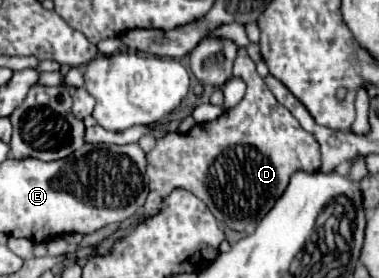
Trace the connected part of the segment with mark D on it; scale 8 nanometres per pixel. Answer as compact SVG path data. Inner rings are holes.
M245 47L239 49L239 55L235 59L233 75L243 79L247 85L245 97L241 103L229 111L225 111L219 119L209 121L209 123L199 123L187 133L169 133L163 137L163 153L159 153L159 161L163 159L163 179L149 179L149 195L143 205L145 215L153 215L159 211L161 201L175 189L183 187L191 193L195 193L199 199L207 203L211 213L219 219L229 229L235 231L245 231L249 223L259 223L263 215L275 205L279 195L285 191L291 175L297 169L303 171L317 171L321 167L321 151L317 139L305 131L299 121L283 107L275 95L269 91L269 87L263 83L259 73L255 71L255 63L247 55Z

